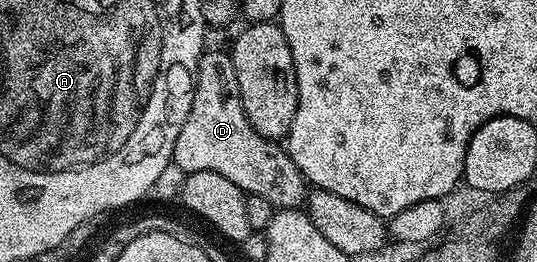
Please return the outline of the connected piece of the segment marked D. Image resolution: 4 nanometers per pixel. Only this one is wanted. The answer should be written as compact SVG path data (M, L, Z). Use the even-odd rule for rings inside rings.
M205 50L200 56L200 63L194 68L194 78L194 101L190 105L190 113L186 113L182 133L178 133L178 141L174 141L172 162L176 163L185 175L219 173L220 176L226 177L226 181L234 181L234 185L238 185L238 189L243 191L245 196L266 197L266 201L270 201L277 209L303 208L310 191L309 184L298 165L294 165L294 161L288 156L287 150L279 142L262 137L256 132L254 125L250 125L242 109L242 97L238 93L238 73L232 64L231 54L227 50Z

